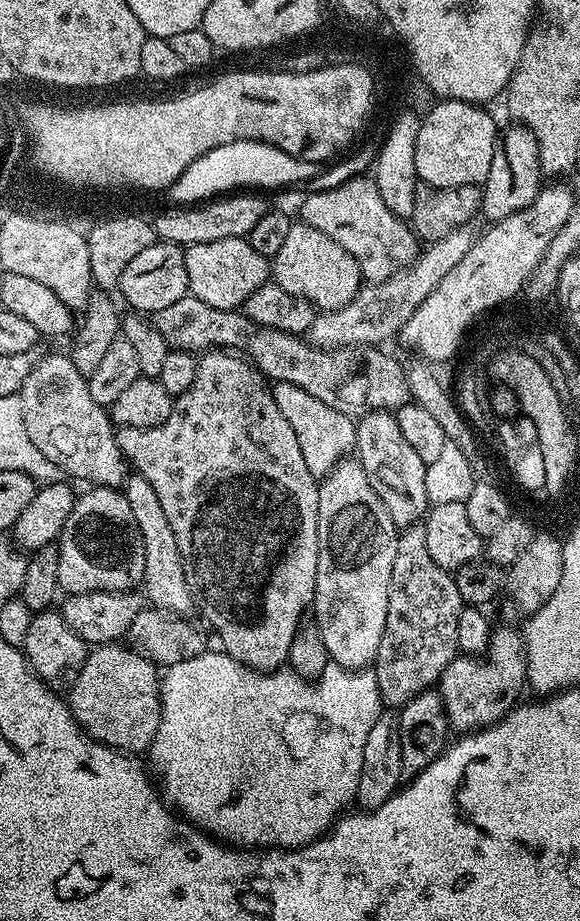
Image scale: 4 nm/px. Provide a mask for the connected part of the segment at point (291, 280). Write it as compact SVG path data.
M303 222L293 223L284 245L276 256L271 257L270 276L278 286L282 286L282 290L286 290L286 294L309 300L312 307L320 312L333 312L346 306L360 293L362 287L356 259L342 250L334 238L326 238L322 230L314 230L314 226Z

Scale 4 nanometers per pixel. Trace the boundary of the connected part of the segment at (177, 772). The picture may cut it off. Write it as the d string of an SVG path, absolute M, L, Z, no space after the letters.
M206 650L201 656L195 656L194 658L186 658L186 662L178 662L173 668L167 669L163 673L160 682L160 721L158 722L158 730L156 736L152 739L152 746L150 749L150 757L152 756L151 767L156 767L155 775L160 775L158 784L159 791L162 793L163 799L167 801L169 805L183 819L187 820L189 824L195 824L201 832L208 833L209 836L215 836L217 840L221 842L227 842L232 846L239 846L245 850L267 850L269 848L303 848L305 844L313 844L315 840L320 839L329 828L332 827L334 821L345 811L344 808L349 803L350 805L356 799L356 791L358 790L358 778L362 774L362 750L366 746L366 734L370 734L370 726L374 726L376 719L380 717L382 711L382 701L380 698L380 691L378 690L378 682L376 681L375 671L372 670L349 670L347 668L341 668L340 665L329 662L324 668L322 675L315 677L314 682L311 679L303 676L296 675L291 670L277 670L271 674L266 672L255 672L252 668L247 668L244 664L239 664L232 656L228 655L223 650Z

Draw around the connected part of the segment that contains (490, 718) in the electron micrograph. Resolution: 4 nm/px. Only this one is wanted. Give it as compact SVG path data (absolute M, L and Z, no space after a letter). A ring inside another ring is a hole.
M504 624L501 628L493 627L488 637L488 649L477 658L467 654L457 655L455 660L446 666L438 681L438 691L444 699L444 709L448 715L448 727L457 733L467 734L481 728L489 728L496 721L504 719L521 699L520 691L526 688L528 678L528 659L524 653L524 638L521 629L511 628Z

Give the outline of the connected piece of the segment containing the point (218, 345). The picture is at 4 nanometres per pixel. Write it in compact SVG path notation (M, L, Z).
M191 294L178 298L166 310L154 314L158 334L166 338L169 349L177 352L203 354L213 350L227 350L239 354L252 363L263 375L277 384L298 386L326 402L334 410L355 417L357 414L395 410L412 400L408 373L380 346L342 346L317 348L307 339L298 337L286 328L264 328L243 310L218 310L206 306Z

